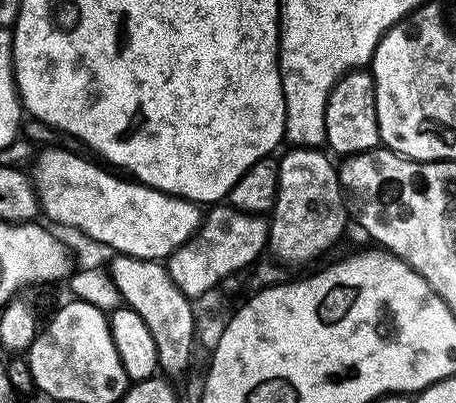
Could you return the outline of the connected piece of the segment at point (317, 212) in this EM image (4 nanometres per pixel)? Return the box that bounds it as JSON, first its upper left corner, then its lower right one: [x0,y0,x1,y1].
[268,148,347,265]

